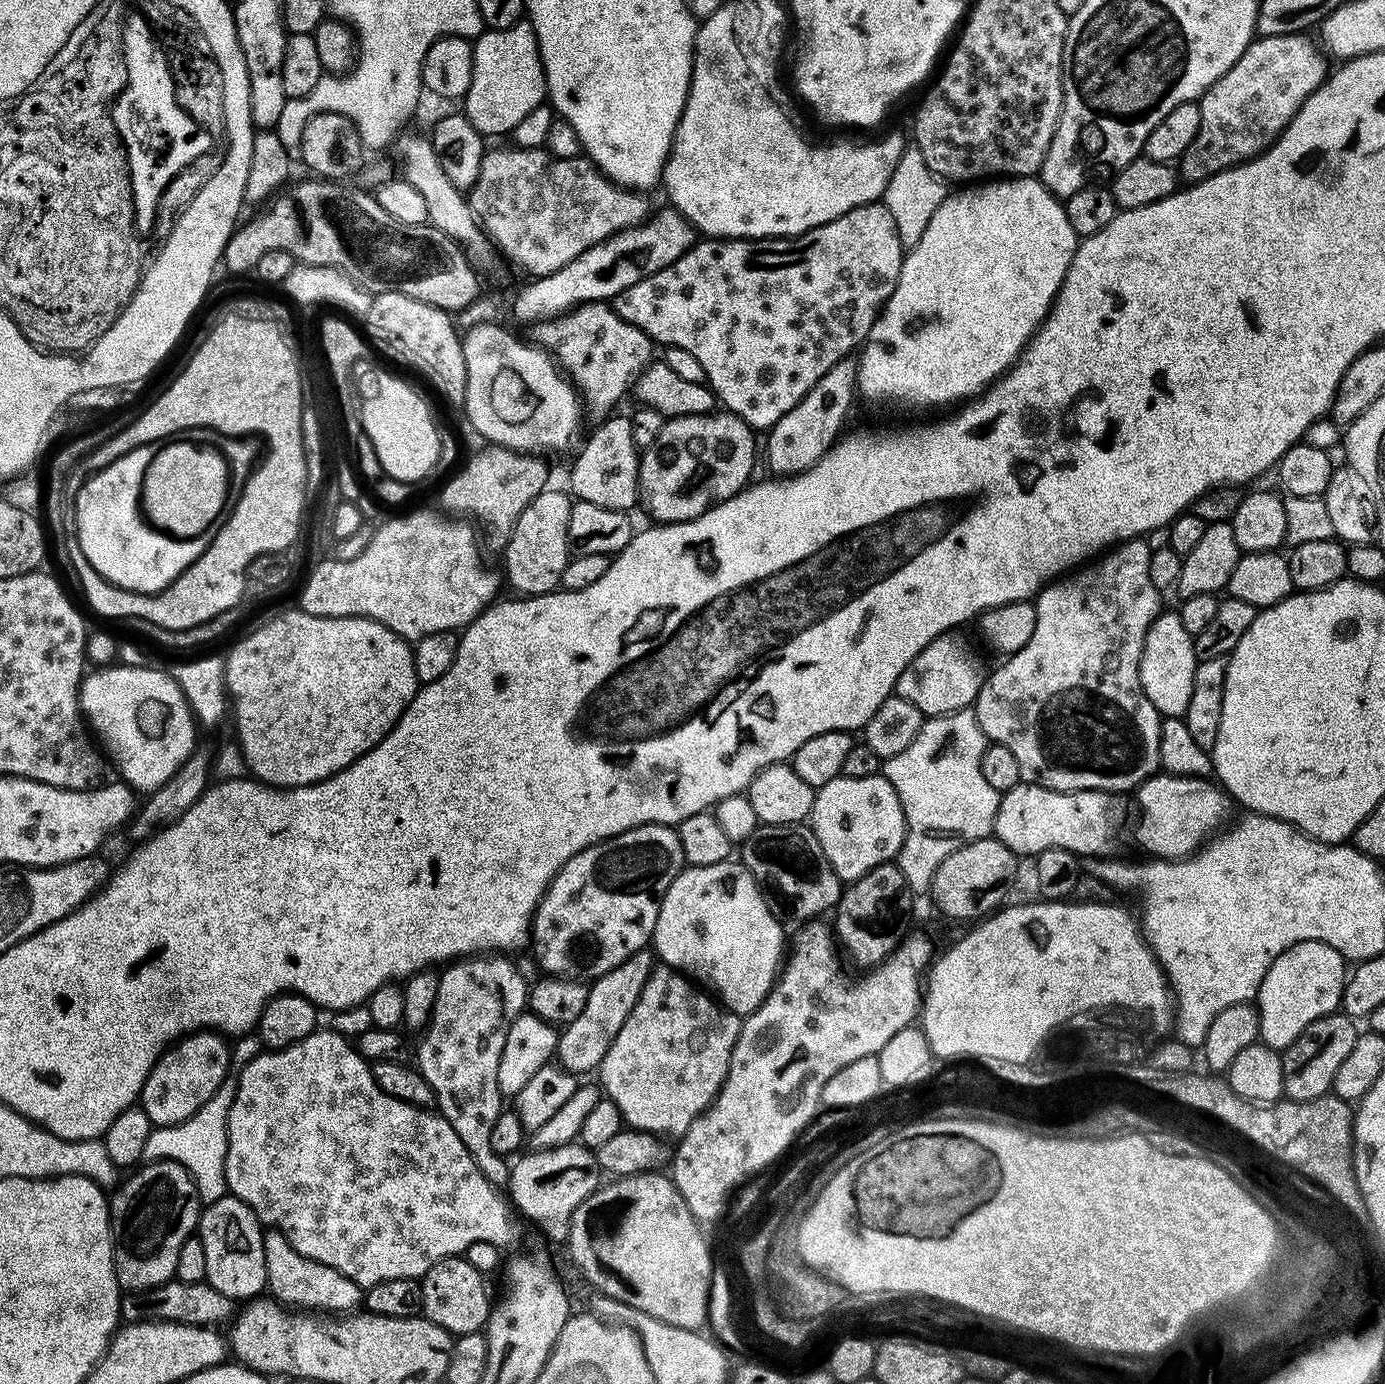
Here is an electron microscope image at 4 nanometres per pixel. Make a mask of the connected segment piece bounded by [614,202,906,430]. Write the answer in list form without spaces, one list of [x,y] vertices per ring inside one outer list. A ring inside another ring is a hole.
[[[882,202],[863,204],[822,226],[803,232],[800,236],[771,240],[701,239],[672,265],[642,278],[624,292],[618,293],[614,299],[614,307],[622,319],[638,326],[638,330],[642,330],[657,345],[681,348],[694,358],[698,358],[703,379],[716,393],[717,401],[731,415],[737,416],[739,420],[745,420],[749,428],[767,430],[772,428],[784,414],[790,414],[790,410],[794,410],[794,406],[798,406],[798,402],[806,398],[808,391],[833,366],[848,358],[852,351],[855,353],[867,340],[877,316],[887,304],[890,294],[894,294],[894,286],[898,282],[898,274],[905,255],[906,250],[900,245],[898,238],[898,226],[894,226],[894,214],[890,214],[890,210]]]

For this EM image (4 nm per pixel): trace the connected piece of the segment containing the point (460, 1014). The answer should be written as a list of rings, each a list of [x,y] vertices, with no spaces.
[[[482,954],[467,957],[451,963],[440,975],[438,1001],[432,1011],[423,1038],[416,1046],[414,1064],[424,1076],[436,1096],[435,1107],[439,1115],[454,1126],[454,1134],[462,1138],[462,1146],[470,1150],[482,1174],[491,1184],[504,1186],[508,1183],[510,1164],[503,1156],[498,1156],[491,1148],[494,1124],[502,1111],[502,1097],[498,1086],[498,1066],[502,1062],[502,1049],[506,1044],[509,1028],[523,1015],[529,999],[529,985],[519,970],[502,954]]]

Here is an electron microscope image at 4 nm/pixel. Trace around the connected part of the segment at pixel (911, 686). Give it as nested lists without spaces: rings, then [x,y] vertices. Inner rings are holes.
[[[954,634],[932,640],[902,670],[894,694],[914,704],[925,717],[944,716],[971,707],[988,673],[979,656]]]

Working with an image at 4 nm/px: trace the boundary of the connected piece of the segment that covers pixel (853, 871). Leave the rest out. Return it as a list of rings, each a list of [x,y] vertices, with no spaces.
[[[842,774],[838,778],[826,782],[826,786],[816,789],[810,827],[816,833],[830,866],[844,882],[862,878],[862,874],[874,870],[874,866],[895,861],[904,844],[904,835],[908,833],[902,802],[898,798],[894,786],[890,786],[890,782],[883,774],[877,774],[870,778],[850,778]]]

